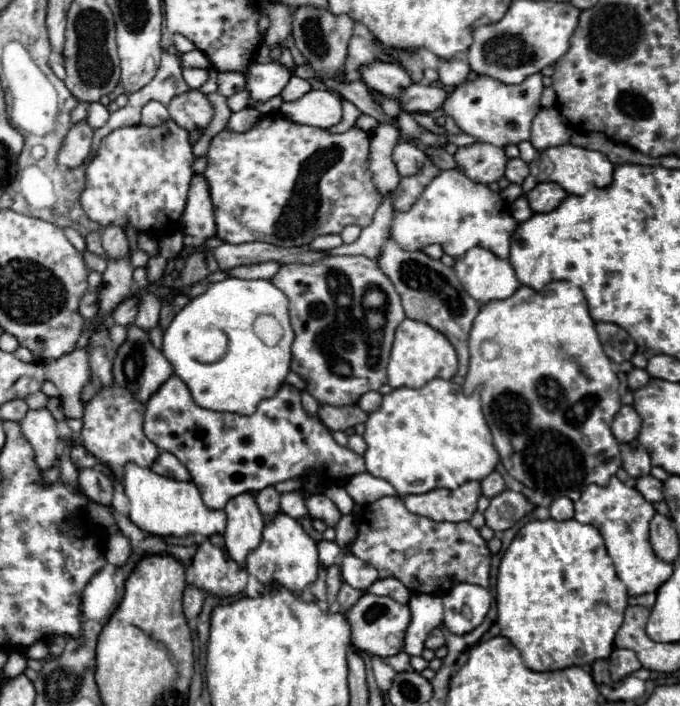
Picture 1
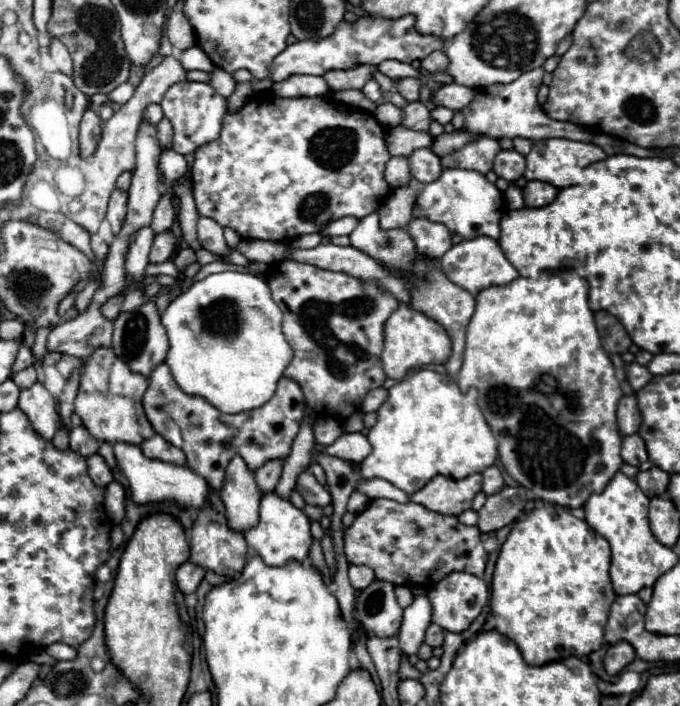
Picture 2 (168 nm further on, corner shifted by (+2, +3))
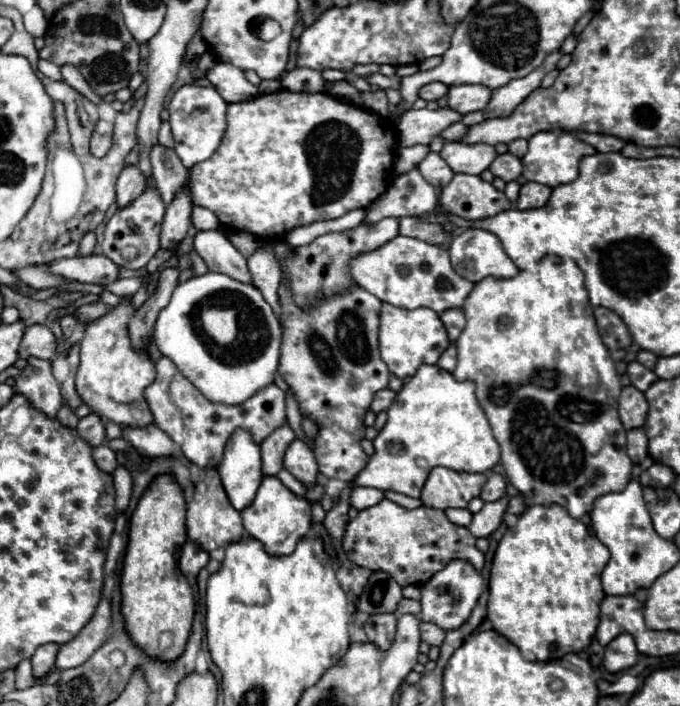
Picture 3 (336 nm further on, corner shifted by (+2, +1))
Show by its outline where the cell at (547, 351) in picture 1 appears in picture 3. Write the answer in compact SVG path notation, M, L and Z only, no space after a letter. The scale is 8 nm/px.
M465 229L461 235L453 237L453 241L449 245L449 255L453 261L453 269L457 269L457 273L461 273L461 277L469 277L469 281L475 283L473 291L469 293L469 297L465 299L465 305L463 305L467 325L461 331L459 339L455 341L455 345L457 345L457 367L453 371L453 377L457 381L475 381L477 383L477 399L479 399L479 405L491 423L491 429L493 429L497 443L501 445L501 463L505 467L509 481L525 497L529 497L537 505L557 503L557 505L565 507L565 511L575 519L583 517L585 513L591 513L593 501L597 497L625 489L625 485L631 481L633 463L627 455L625 429L623 429L623 425L619 421L619 413L617 413L617 401L621 395L621 381L619 381L619 375L615 369L615 361L611 359L609 351L605 349L605 345L599 337L597 323L595 323L595 319L591 319L591 305L589 305L587 289L583 285L581 269L571 259L559 259L555 255L545 255L535 265L535 269L519 271L517 265L503 251L501 241L491 231L485 231L485 229Z

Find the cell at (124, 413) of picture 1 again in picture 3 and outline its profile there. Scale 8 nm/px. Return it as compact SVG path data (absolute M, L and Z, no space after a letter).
M125 297L123 303L111 307L103 317L87 323L85 335L81 339L81 363L77 369L75 387L81 399L107 421L115 421L121 427L145 427L153 423L151 409L143 397L143 391L155 379L155 365L149 359L147 351L135 351L129 339L129 321L135 315L131 297Z

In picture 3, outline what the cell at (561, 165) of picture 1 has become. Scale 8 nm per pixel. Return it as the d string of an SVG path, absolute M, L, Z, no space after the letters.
M539 131L529 139L529 151L523 157L523 177L527 181L535 181L547 187L557 187L575 181L579 173L579 159L593 153L595 149L589 143L579 141L569 131Z

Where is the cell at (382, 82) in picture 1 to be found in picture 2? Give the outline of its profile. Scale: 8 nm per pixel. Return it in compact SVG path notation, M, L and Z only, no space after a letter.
M403 77L403 79L395 79L395 89L407 99L407 101L419 101L419 87L421 81L419 79L411 79L411 77Z

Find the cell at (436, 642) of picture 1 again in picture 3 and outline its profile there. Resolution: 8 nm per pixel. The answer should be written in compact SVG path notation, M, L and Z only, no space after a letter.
M421 623L421 641L429 643L429 645L441 645L445 639L445 631L441 627L437 627L435 623Z

